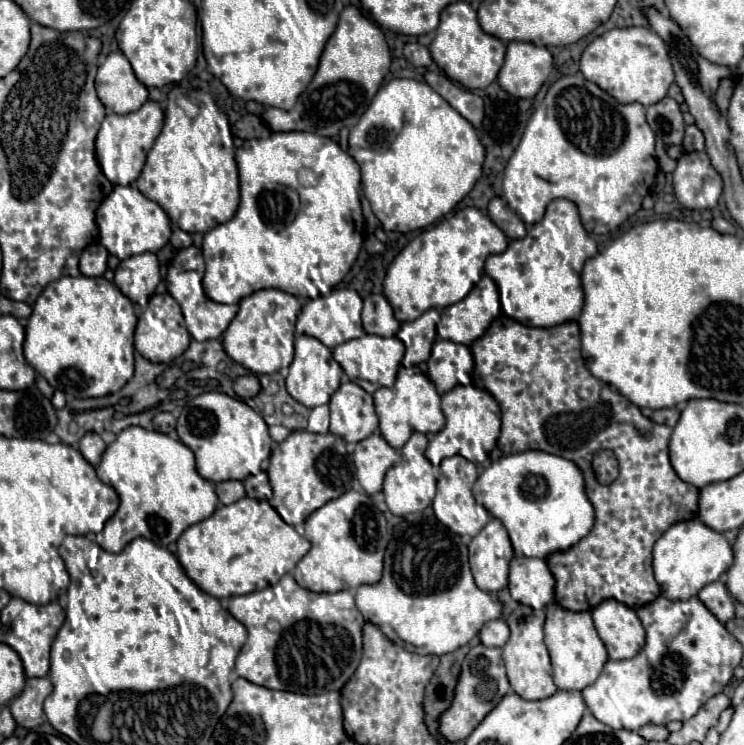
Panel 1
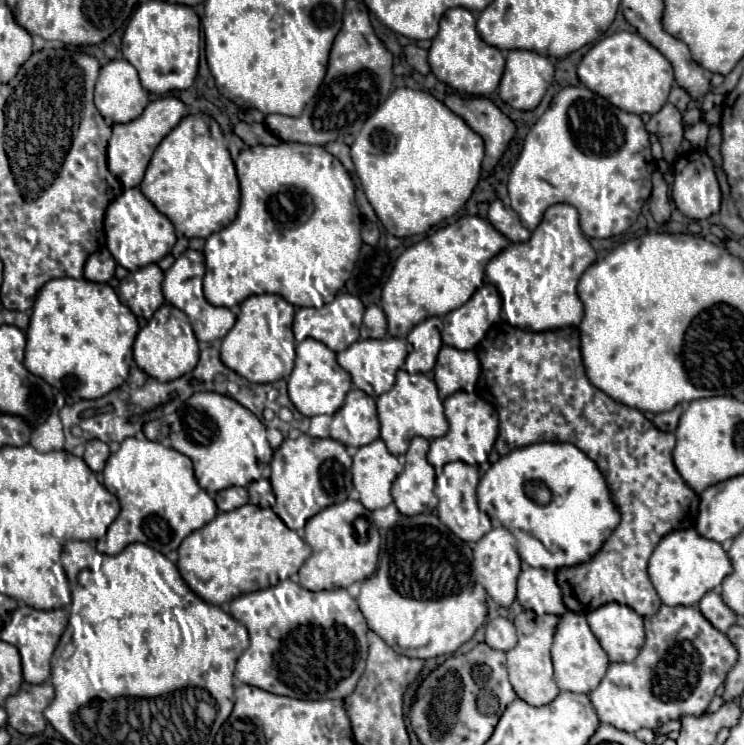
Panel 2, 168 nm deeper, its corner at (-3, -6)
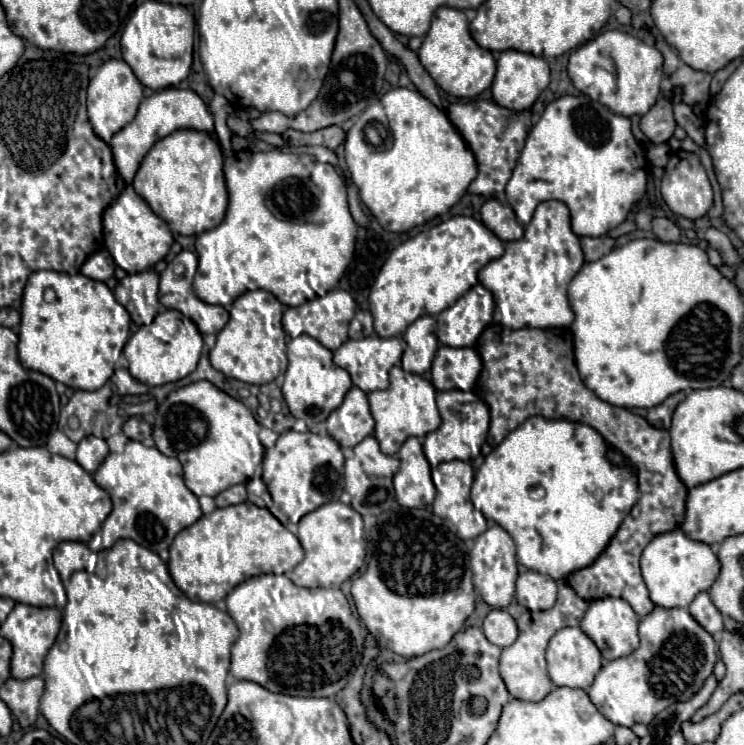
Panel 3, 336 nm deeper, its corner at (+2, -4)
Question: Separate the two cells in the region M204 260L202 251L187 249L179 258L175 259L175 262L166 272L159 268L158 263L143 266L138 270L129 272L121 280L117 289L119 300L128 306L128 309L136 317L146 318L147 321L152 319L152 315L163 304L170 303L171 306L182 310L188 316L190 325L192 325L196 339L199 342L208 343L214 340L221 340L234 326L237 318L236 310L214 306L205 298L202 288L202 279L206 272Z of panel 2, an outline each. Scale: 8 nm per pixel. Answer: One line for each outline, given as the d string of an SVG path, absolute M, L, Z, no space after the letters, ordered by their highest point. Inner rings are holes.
M187 249L165 272L164 281L162 281L162 292L167 303L182 310L188 319L196 339L199 342L211 342L221 340L228 331L231 330L236 322L236 310L224 307L214 306L208 302L203 293L202 279L206 272L204 263L204 253L198 250Z
M158 263L129 272L117 289L120 302L128 306L136 317L149 321L156 310L166 303L162 292L164 278L165 272Z

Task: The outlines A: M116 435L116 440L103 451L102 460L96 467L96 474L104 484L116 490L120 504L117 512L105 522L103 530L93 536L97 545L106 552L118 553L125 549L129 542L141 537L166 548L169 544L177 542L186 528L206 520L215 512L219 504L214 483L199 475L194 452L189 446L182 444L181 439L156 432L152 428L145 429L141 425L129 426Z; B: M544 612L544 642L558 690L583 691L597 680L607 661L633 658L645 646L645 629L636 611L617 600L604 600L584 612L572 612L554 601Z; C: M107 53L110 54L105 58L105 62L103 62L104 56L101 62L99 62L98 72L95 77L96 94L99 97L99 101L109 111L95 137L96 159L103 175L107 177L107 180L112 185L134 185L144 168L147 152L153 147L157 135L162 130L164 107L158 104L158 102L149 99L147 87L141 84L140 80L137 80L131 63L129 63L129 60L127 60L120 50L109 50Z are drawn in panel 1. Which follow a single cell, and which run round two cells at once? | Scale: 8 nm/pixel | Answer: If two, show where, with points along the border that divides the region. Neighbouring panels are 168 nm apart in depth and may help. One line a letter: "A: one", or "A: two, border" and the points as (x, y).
A: one
B: two, border (590, 611), (594, 628), (604, 645), (609, 659)
C: two, border (150, 99), (145, 101), (135, 111), (121, 114), (109, 112)

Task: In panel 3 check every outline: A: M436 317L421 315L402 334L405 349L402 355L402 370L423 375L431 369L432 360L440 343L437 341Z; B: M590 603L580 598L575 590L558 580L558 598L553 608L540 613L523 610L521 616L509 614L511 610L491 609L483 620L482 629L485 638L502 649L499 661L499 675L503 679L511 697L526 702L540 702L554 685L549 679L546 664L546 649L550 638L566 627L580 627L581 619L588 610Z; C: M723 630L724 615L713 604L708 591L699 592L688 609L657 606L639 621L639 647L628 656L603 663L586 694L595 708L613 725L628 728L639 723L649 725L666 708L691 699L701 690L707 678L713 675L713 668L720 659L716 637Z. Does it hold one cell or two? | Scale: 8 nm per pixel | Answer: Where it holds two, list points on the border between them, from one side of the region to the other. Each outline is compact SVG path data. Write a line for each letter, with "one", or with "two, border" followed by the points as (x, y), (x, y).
A: one
B: two, border (515, 616), (517, 635), (509, 645), (501, 648)
C: two, border (688, 609), (690, 615), (702, 627), (716, 636)

